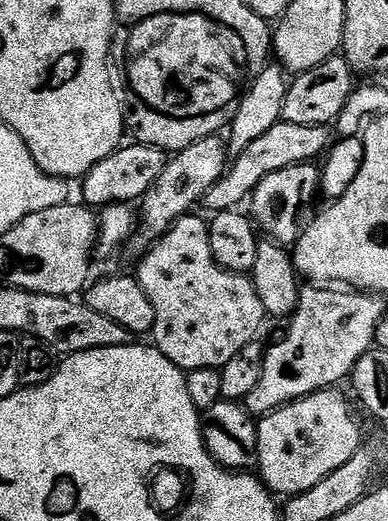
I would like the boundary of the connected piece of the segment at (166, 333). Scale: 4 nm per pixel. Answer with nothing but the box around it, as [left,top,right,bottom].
[137,214,268,373]

